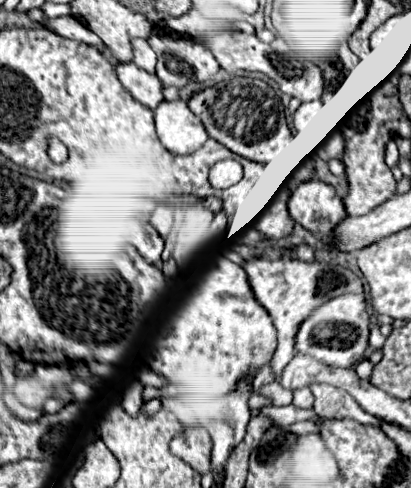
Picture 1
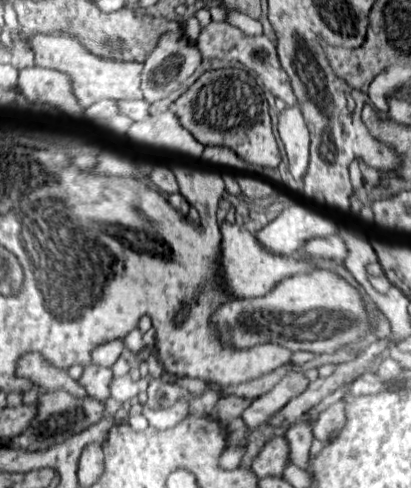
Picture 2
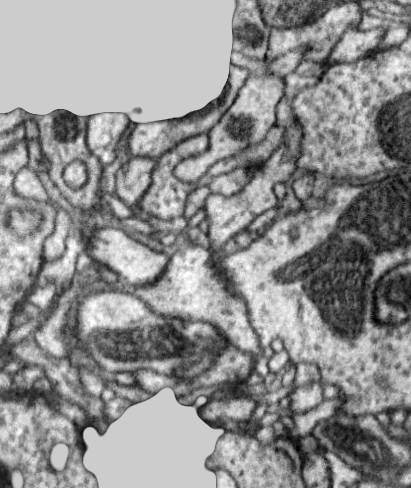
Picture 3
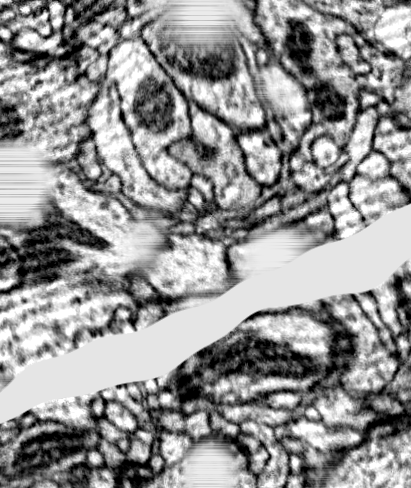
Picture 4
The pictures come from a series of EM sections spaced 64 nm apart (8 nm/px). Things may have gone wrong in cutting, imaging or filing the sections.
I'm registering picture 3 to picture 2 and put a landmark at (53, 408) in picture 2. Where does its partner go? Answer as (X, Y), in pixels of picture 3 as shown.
(357, 423)

